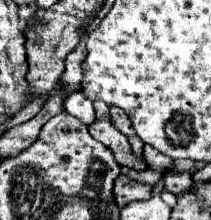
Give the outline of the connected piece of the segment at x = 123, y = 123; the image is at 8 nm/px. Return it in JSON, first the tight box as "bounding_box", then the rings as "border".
{"bounding_box":[110,107,134,137],"border":[[[110,107],[110,115],[112,115],[112,123],[118,127],[120,133],[124,133],[126,137],[134,137],[134,131],[132,131],[132,125],[130,125],[130,117],[122,109]]]}

